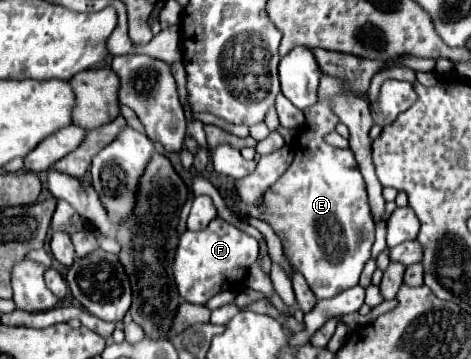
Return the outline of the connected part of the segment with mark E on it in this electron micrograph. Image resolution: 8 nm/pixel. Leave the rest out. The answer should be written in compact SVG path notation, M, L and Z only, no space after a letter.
M321 76L319 100L305 110L307 124L297 138L291 166L265 190L263 202L249 210L251 218L263 220L275 230L287 260L303 274L317 300L333 298L339 292L357 286L375 240L375 222L365 196L365 180L357 168L353 152L349 148L329 146L323 140L323 136L339 124L339 118L329 104L329 98L339 92L351 94L343 88L341 80Z

